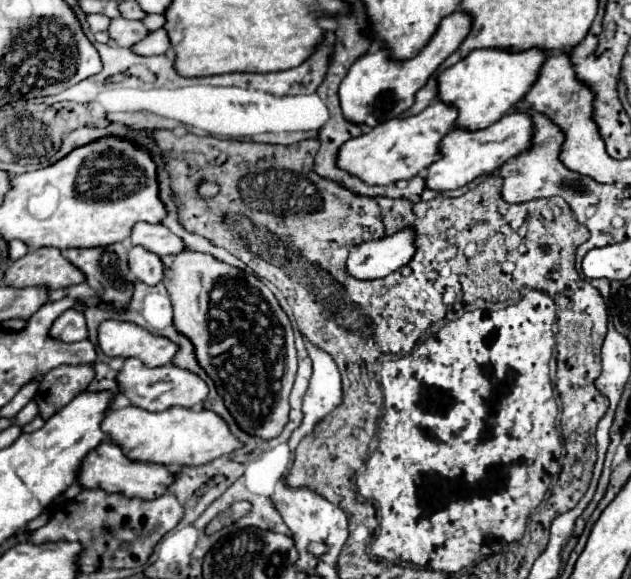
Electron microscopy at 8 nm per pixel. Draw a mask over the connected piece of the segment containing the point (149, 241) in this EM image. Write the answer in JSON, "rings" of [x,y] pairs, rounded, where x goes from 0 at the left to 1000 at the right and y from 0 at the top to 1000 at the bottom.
{"rings":[[[230,383],[214,387],[211,404],[208,404],[208,421],[227,425],[246,435],[249,442],[281,439],[293,432],[293,418],[284,408],[277,408],[268,394],[261,394],[258,387],[230,387]]]}

